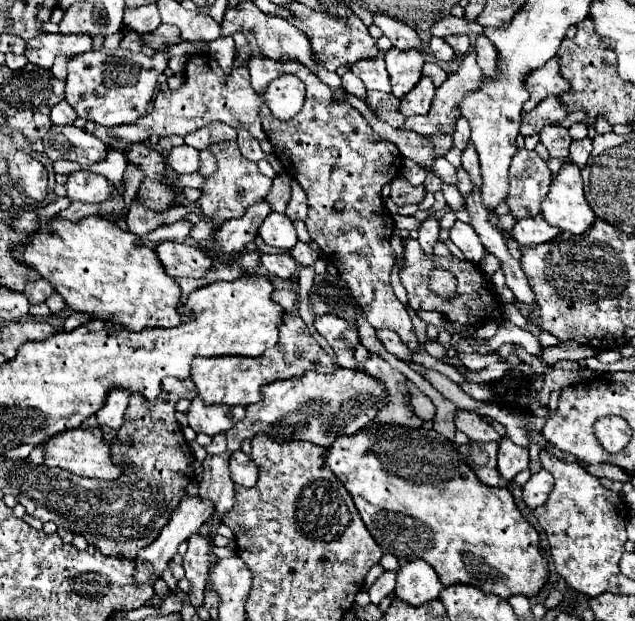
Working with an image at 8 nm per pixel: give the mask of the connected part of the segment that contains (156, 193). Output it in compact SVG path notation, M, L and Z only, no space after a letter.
M138 142L138 144L132 144L130 152L126 152L126 158L138 164L146 174L136 198L156 212L164 212L166 208L170 208L178 192L174 192L166 180L164 156Z

